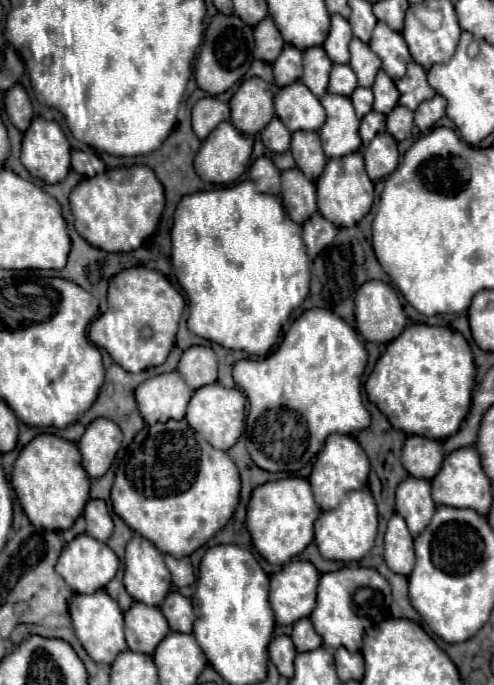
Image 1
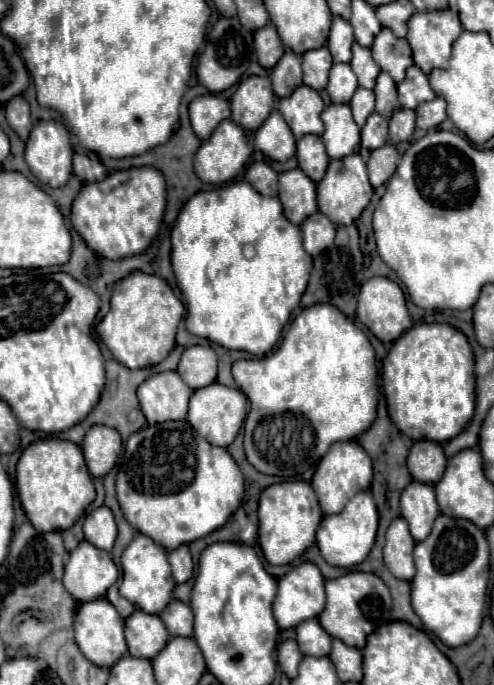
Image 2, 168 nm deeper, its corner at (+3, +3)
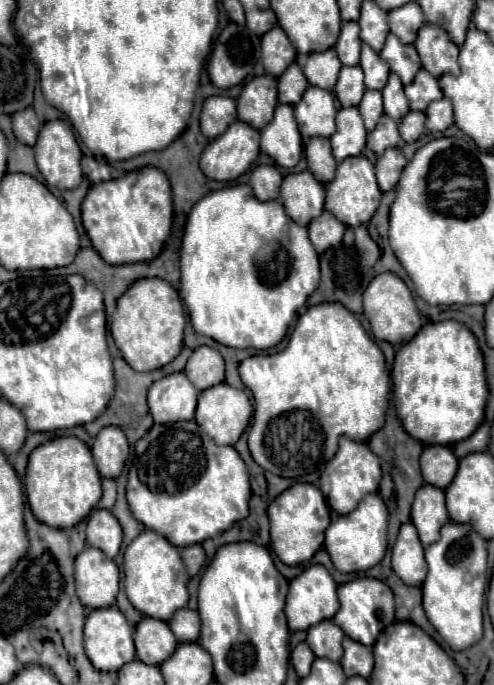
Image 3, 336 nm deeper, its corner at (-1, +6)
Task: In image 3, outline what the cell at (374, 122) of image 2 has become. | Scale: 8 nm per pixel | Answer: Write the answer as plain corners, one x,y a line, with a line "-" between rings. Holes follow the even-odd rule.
383,115
375,127
375,131
371,131
367,135
367,147
375,153
381,155
385,149
391,147
399,147
401,145
401,135
397,129
397,121
393,121
389,115

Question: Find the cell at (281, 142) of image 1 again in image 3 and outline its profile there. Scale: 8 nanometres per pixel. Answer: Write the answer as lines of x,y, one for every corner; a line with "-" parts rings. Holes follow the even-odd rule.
279,105
275,109
273,121
261,131
261,151
285,169
291,169
299,163
303,143
291,105

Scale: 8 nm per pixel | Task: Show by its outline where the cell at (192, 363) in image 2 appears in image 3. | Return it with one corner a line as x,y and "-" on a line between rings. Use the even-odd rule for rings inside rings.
197,347
187,361
185,375
199,391
221,383
225,379
225,363
221,353
213,347

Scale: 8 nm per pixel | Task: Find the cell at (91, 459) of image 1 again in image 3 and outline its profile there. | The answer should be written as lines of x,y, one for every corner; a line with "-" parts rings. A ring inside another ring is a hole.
105,427
95,437
91,451
101,477
115,479
121,475
125,459
129,457
129,441
119,427

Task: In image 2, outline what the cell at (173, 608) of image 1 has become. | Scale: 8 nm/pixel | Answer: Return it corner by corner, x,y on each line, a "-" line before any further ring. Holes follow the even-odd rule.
171,600
159,616
163,618
171,636
191,636
193,634
193,612
189,604
181,600

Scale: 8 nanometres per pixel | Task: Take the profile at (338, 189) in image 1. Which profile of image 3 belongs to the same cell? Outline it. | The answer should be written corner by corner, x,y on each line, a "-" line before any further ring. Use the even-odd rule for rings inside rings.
363,155
347,157
337,165
337,175
327,185
327,199
325,199
327,211
331,211
341,223
349,227
359,227
361,223
367,223
373,217
373,213
379,207
379,201
381,201
381,191
375,179
375,167
367,157

